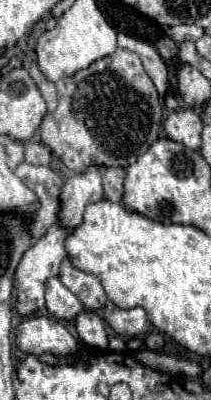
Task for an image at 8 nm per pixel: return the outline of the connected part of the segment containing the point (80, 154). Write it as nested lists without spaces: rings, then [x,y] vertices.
[[[117,48],[111,56],[93,62],[73,76],[61,78],[55,86],[59,104],[53,114],[41,120],[41,130],[39,127],[27,142],[43,142],[69,170],[85,172],[89,166],[127,168],[159,138],[163,108],[135,52]]]

